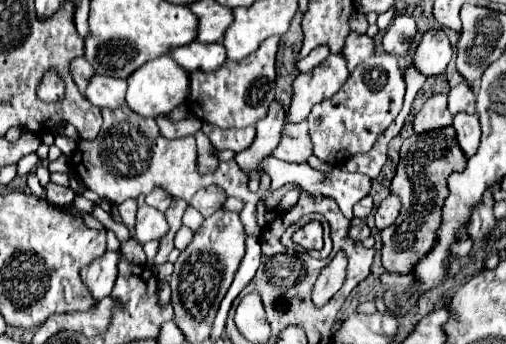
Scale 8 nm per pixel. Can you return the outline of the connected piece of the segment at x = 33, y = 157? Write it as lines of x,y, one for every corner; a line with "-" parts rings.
32,153
23,157
17,163
17,176
27,175
28,173
35,170
35,167
38,165
36,161
39,161
37,154

